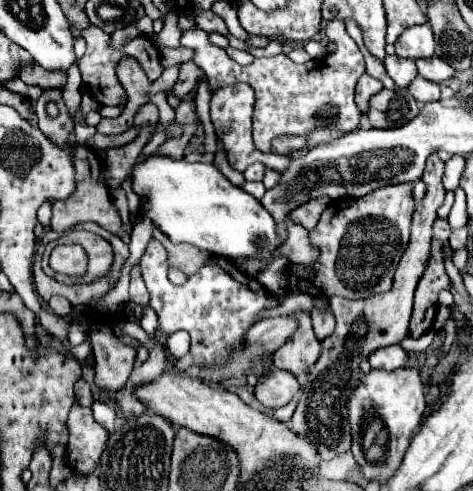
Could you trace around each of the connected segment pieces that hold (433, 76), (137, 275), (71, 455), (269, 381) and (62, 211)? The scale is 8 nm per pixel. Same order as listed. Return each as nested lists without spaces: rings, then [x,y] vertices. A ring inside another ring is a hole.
[[[433,55],[431,59],[417,59],[417,69],[419,69],[419,75],[433,81],[433,83],[441,83],[445,79],[451,79],[455,75],[453,67],[447,65],[445,61],[441,61],[441,57]]]
[[[135,265],[133,271],[131,271],[131,293],[129,293],[129,295],[131,295],[129,299],[131,299],[133,303],[139,303],[139,305],[143,305],[143,307],[149,305],[149,291],[147,291],[147,287],[145,287],[145,283],[143,283],[139,265]]]
[[[79,403],[73,405],[69,419],[67,419],[67,429],[69,429],[69,443],[67,443],[67,463],[83,475],[93,473],[105,441],[107,441],[107,431],[93,419],[91,409],[83,409]]]
[[[273,369],[261,379],[261,383],[255,385],[255,397],[263,407],[279,409],[287,405],[299,393],[299,389],[301,385],[293,373]]]
[[[77,149],[77,153],[73,155],[73,163],[75,163],[75,191],[63,199],[63,201],[53,201],[53,215],[51,215],[51,229],[57,231],[67,231],[77,223],[83,221],[93,221],[99,223],[103,229],[107,229],[109,233],[121,235],[125,231],[125,225],[119,217],[119,211],[115,209],[115,205],[111,203],[109,191],[103,185],[103,177],[101,177],[101,161],[99,157],[91,151],[91,149]]]

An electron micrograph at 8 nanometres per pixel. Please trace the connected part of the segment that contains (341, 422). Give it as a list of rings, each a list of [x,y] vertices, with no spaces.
[[[427,159],[427,167],[423,173],[427,195],[421,203],[417,203],[417,209],[413,213],[411,241],[397,265],[397,271],[393,277],[393,289],[387,293],[373,295],[367,299],[357,299],[357,301],[349,301],[343,297],[331,299],[331,309],[333,309],[337,327],[333,335],[323,341],[323,351],[317,363],[309,371],[309,383],[305,383],[305,387],[301,389],[299,405],[291,419],[291,429],[295,433],[307,435],[317,445],[323,461],[333,459],[335,455],[351,449],[351,429],[345,419],[347,415],[345,407],[347,407],[349,393],[355,389],[359,379],[359,363],[365,361],[369,353],[387,345],[395,345],[401,339],[409,337],[413,293],[429,261],[431,227],[433,227],[433,221],[437,219],[437,209],[443,205],[443,199],[445,199],[445,189],[441,183],[443,167],[445,163],[441,159]]]

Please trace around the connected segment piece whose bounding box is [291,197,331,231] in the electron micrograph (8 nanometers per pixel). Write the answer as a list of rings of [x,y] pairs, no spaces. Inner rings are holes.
[[[329,197],[307,201],[305,205],[297,207],[295,211],[291,211],[291,221],[293,221],[293,223],[299,223],[299,225],[303,225],[307,231],[311,231],[311,229],[317,225],[321,213],[325,211],[325,207],[327,207],[329,203],[331,203]]]

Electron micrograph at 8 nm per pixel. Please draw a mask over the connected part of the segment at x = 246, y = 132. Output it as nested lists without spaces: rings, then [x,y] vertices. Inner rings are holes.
[[[237,83],[237,85],[217,89],[213,93],[213,97],[211,97],[211,121],[215,125],[217,139],[223,143],[229,165],[239,173],[243,173],[255,161],[261,161],[267,167],[275,169],[275,171],[283,171],[287,167],[287,163],[289,163],[289,157],[281,157],[281,155],[273,155],[273,153],[261,153],[253,145],[253,139],[251,139],[253,103],[255,103],[255,95],[253,95],[253,89],[247,83]]]

